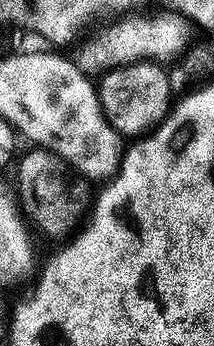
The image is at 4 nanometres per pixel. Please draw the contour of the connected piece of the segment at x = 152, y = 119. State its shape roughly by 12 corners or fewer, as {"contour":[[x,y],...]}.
{"contour":[[155,61],[98,79],[100,110],[122,137],[168,116],[172,83]]}

